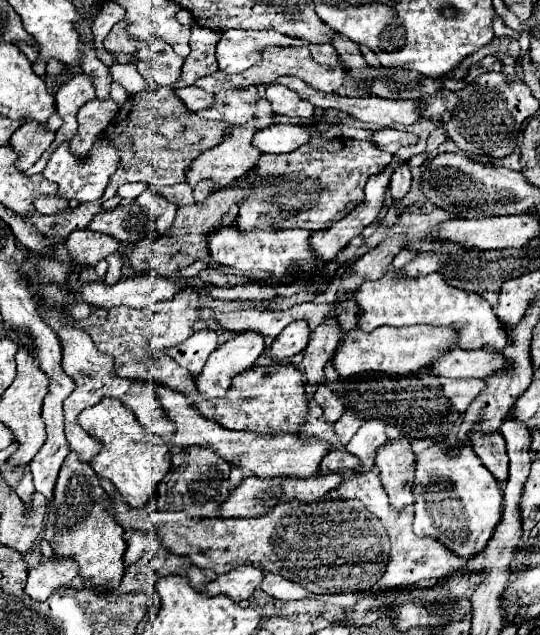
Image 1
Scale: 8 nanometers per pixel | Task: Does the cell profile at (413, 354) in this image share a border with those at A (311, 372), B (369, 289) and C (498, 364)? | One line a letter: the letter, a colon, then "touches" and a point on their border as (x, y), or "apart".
A: touches (336, 346)
B: touches (414, 324)
C: touches (440, 354)

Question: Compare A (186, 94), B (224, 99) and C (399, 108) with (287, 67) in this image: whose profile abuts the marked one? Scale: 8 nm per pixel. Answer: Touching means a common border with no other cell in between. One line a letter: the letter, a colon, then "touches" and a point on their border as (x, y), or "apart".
A: touches (203, 88)
B: touches (239, 88)
C: touches (306, 84)

